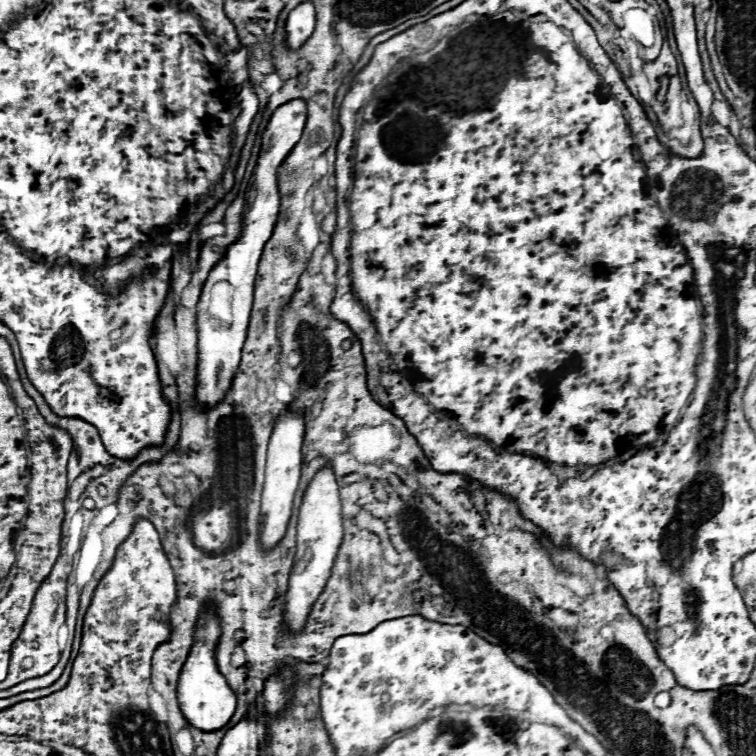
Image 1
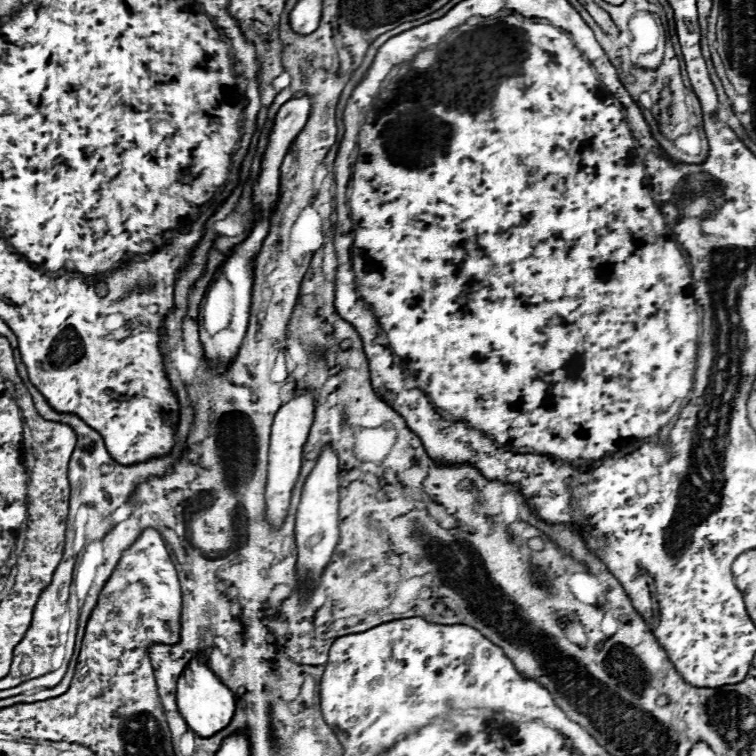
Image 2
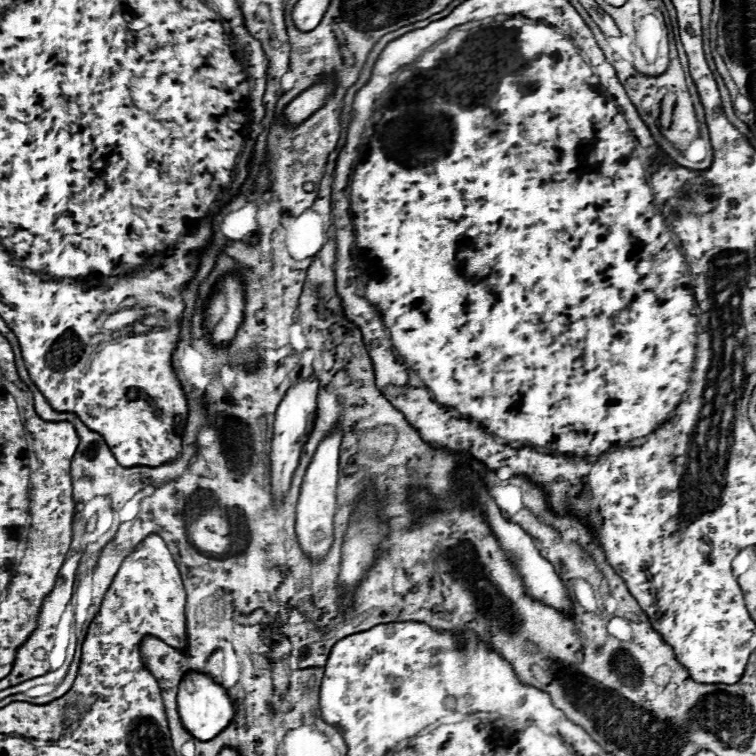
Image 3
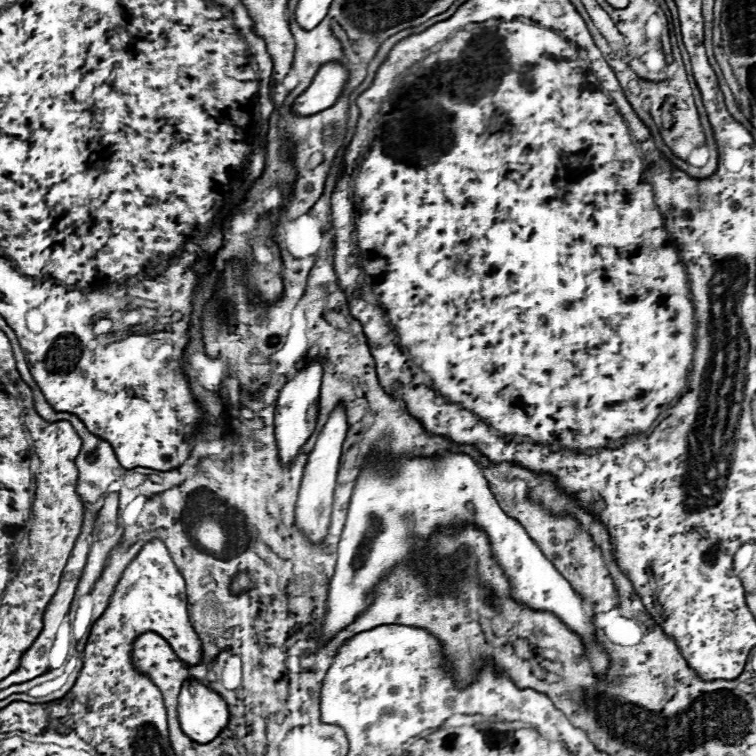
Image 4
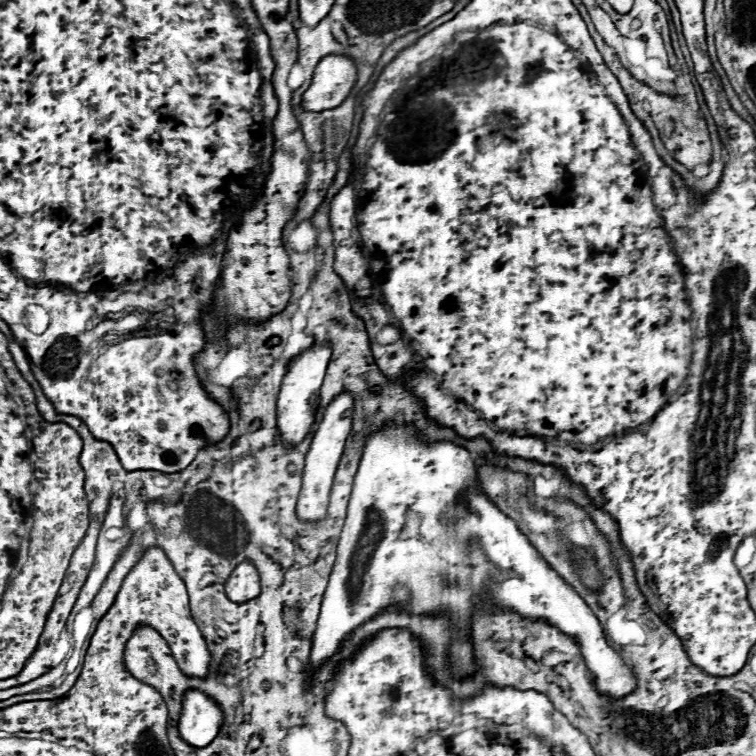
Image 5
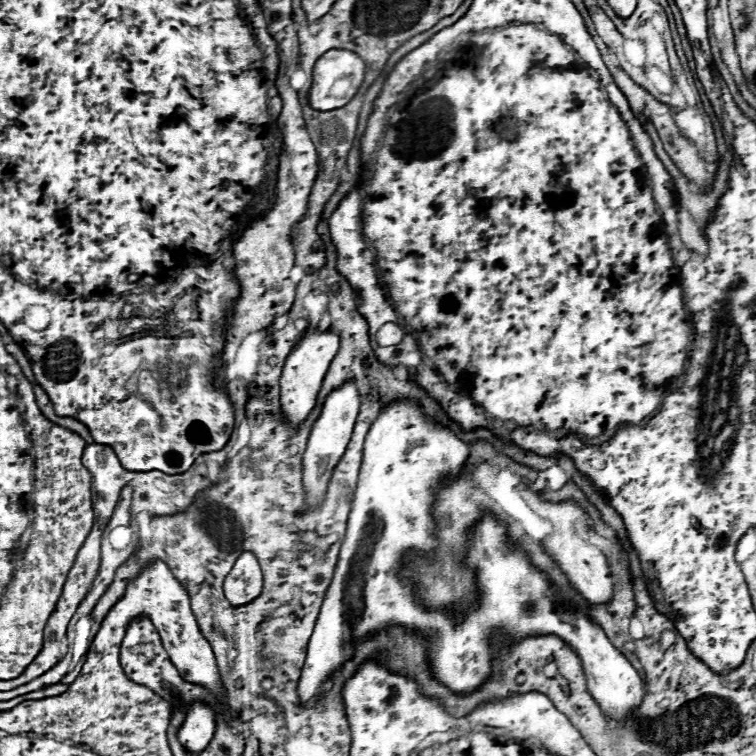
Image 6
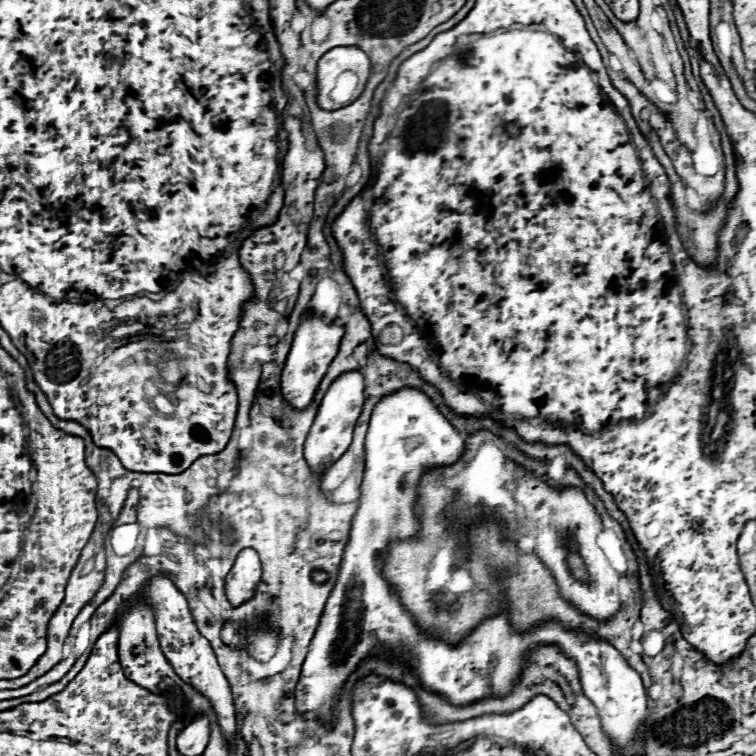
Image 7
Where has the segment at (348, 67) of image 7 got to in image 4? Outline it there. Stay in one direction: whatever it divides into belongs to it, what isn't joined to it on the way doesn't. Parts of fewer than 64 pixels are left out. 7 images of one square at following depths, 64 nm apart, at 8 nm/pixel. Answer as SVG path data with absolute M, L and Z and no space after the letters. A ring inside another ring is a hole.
M338 62L324 64L314 76L310 88L302 92L298 100L294 100L292 112L296 116L310 116L330 108L338 100L346 80L348 80L348 72L342 64Z

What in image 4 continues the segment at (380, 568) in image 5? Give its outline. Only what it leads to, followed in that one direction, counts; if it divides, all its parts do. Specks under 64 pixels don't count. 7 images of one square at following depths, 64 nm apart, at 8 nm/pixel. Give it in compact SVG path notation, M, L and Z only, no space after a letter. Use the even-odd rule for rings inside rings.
M452 452L430 458L400 458L388 462L384 474L376 462L368 462L362 468L338 544L338 564L330 582L322 640L328 642L338 630L354 622L372 602L372 590L382 576L396 564L408 560L416 548L422 548L428 534L440 526L452 528L464 522L472 522L488 534L492 552L510 578L512 598L530 608L556 614L570 630L578 632L586 644L594 672L604 674L608 668L608 654L594 640L594 616L582 608L578 594L540 552L520 522L504 514L476 462L466 454Z

